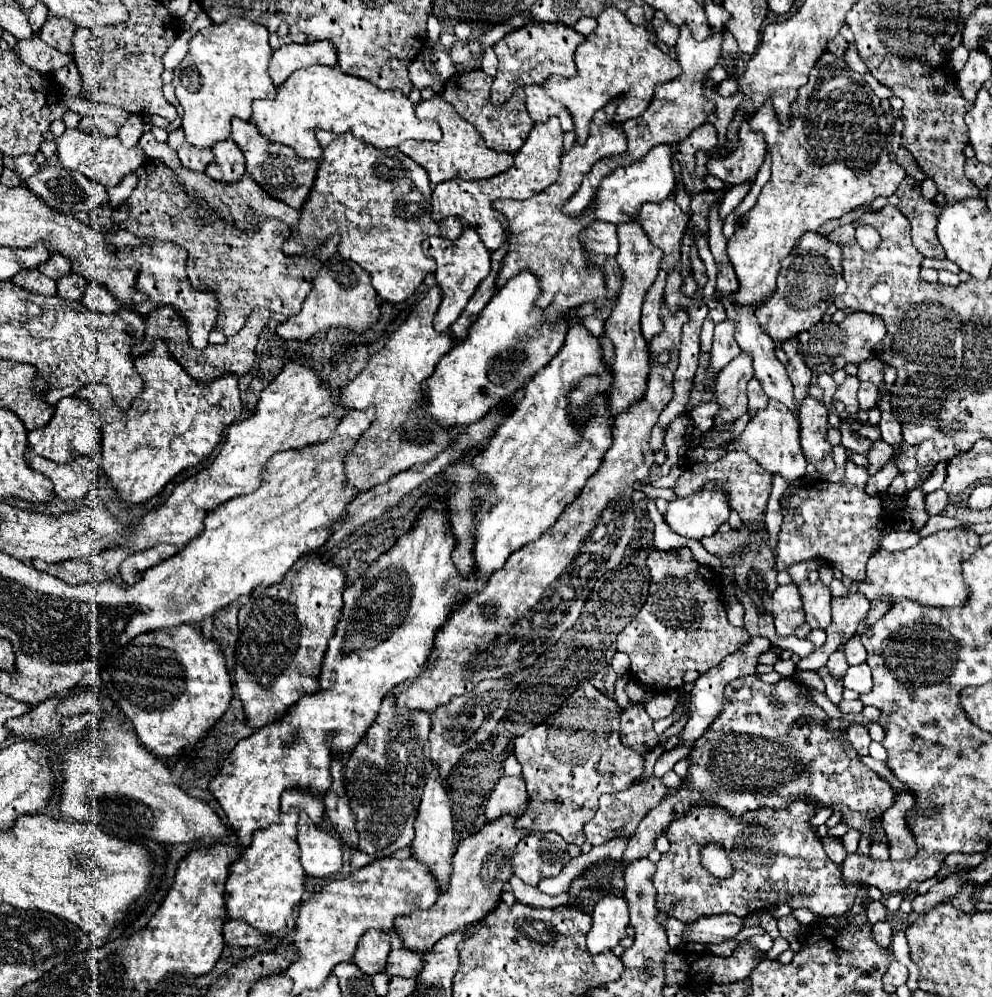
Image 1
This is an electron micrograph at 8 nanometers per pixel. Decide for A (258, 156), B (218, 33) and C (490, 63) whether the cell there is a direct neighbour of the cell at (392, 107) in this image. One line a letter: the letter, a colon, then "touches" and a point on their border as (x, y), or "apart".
A: touches (283, 144)
B: touches (263, 99)
C: apart

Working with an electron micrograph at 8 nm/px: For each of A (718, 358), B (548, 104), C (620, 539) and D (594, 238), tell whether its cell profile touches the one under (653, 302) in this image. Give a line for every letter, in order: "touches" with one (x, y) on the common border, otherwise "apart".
A: apart
B: apart
C: touches (661, 320)
D: apart

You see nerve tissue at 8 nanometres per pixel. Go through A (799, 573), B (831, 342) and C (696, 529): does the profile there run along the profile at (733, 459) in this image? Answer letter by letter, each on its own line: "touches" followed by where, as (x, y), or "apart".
A: apart
B: apart
C: touches (712, 485)

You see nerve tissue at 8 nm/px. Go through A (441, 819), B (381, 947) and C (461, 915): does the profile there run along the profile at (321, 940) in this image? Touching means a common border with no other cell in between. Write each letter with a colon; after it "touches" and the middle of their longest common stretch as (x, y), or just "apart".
A: touches (429, 870)
B: touches (363, 935)
C: touches (415, 910)

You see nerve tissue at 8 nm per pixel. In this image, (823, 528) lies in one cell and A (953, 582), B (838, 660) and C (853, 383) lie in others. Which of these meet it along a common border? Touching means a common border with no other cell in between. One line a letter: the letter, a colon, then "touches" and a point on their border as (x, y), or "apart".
A: touches (866, 566)
B: apart
C: apart

